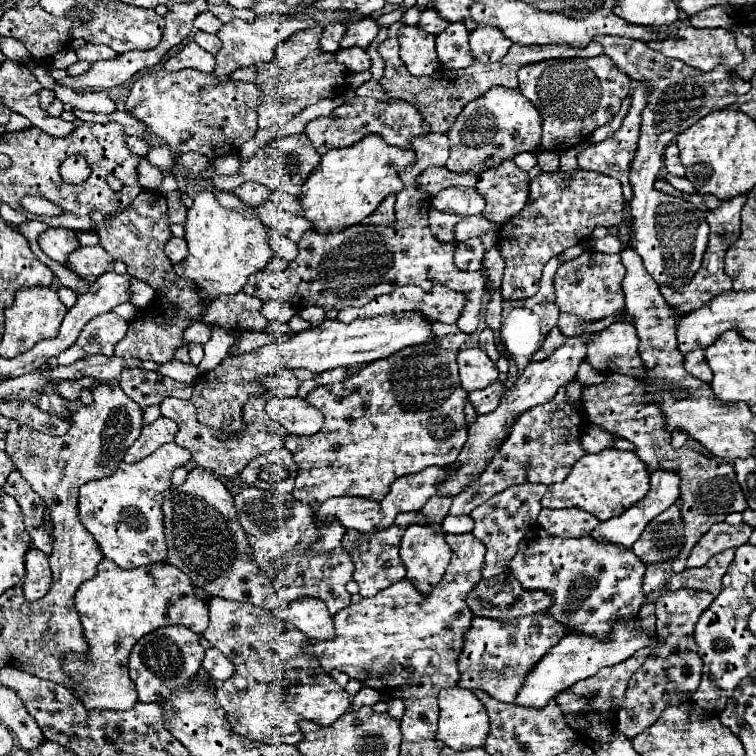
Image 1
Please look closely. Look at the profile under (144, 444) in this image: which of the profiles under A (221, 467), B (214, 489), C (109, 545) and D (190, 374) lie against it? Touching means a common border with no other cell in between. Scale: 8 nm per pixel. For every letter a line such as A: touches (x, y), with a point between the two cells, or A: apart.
A: touches (173, 422)
B: apart
C: touches (148, 454)
D: apart

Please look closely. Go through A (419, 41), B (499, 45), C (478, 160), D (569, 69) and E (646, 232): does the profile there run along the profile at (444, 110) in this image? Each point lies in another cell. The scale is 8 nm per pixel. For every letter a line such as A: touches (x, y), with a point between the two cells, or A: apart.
A: touches (405, 64)
B: touches (494, 62)
C: touches (476, 98)
D: touches (553, 58)
E: touches (599, 44)

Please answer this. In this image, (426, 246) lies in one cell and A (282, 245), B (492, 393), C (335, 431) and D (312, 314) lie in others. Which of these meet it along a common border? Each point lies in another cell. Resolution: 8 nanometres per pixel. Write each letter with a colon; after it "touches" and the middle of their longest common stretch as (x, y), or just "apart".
A: touches (297, 253)
B: apart
C: touches (461, 329)
D: touches (313, 305)

